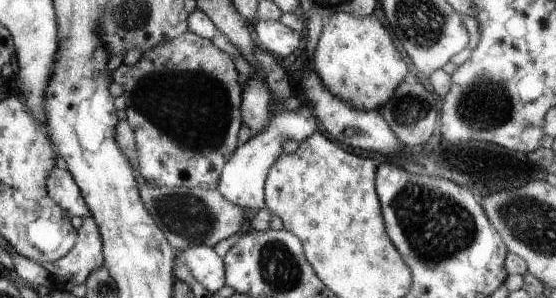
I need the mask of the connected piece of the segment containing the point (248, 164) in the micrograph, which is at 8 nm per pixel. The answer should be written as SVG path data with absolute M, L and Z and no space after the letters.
M301 106L297 111L283 111L281 115L274 113L269 125L259 135L251 137L247 143L239 147L238 151L235 151L234 156L222 171L218 188L219 193L229 203L241 207L249 217L253 217L261 209L266 208L264 184L271 170L271 165L275 163L275 159L279 159L279 155L283 152L283 143L289 139L294 139L301 144L317 130L319 123L309 110L309 107Z

